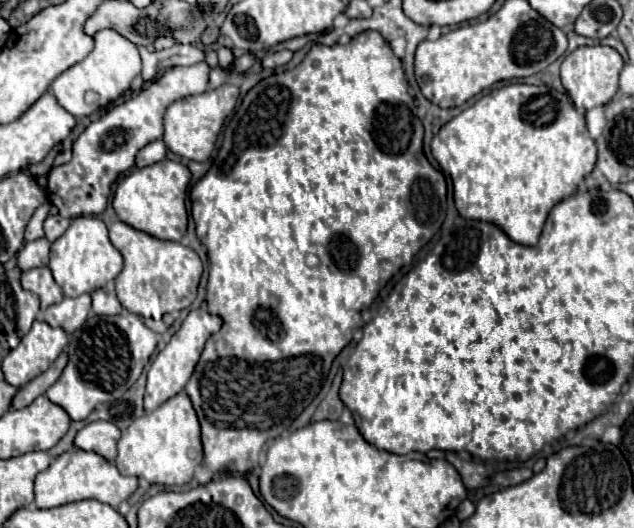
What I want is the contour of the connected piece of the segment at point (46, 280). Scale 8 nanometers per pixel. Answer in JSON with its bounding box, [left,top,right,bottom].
[21,266,63,310]

